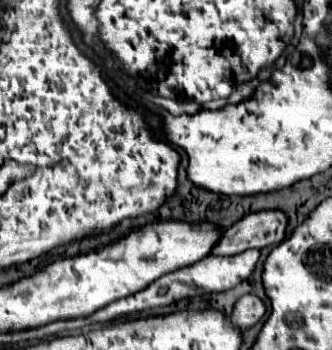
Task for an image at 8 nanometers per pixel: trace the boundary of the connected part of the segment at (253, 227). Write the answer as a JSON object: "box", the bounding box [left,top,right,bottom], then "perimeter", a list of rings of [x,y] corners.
{"box":[212,210,288,256],"perimeter":[[[262,210],[244,216],[234,226],[226,228],[222,240],[214,246],[212,254],[230,256],[248,248],[266,248],[280,244],[286,238],[288,216],[280,210]]]}

